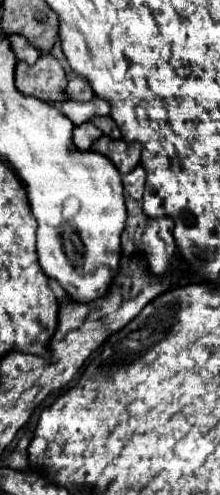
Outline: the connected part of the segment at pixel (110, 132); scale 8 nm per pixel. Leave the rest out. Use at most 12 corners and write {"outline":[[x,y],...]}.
{"outline":[[93,117],[91,123],[101,133],[119,139],[121,137],[115,121],[107,117]]}

